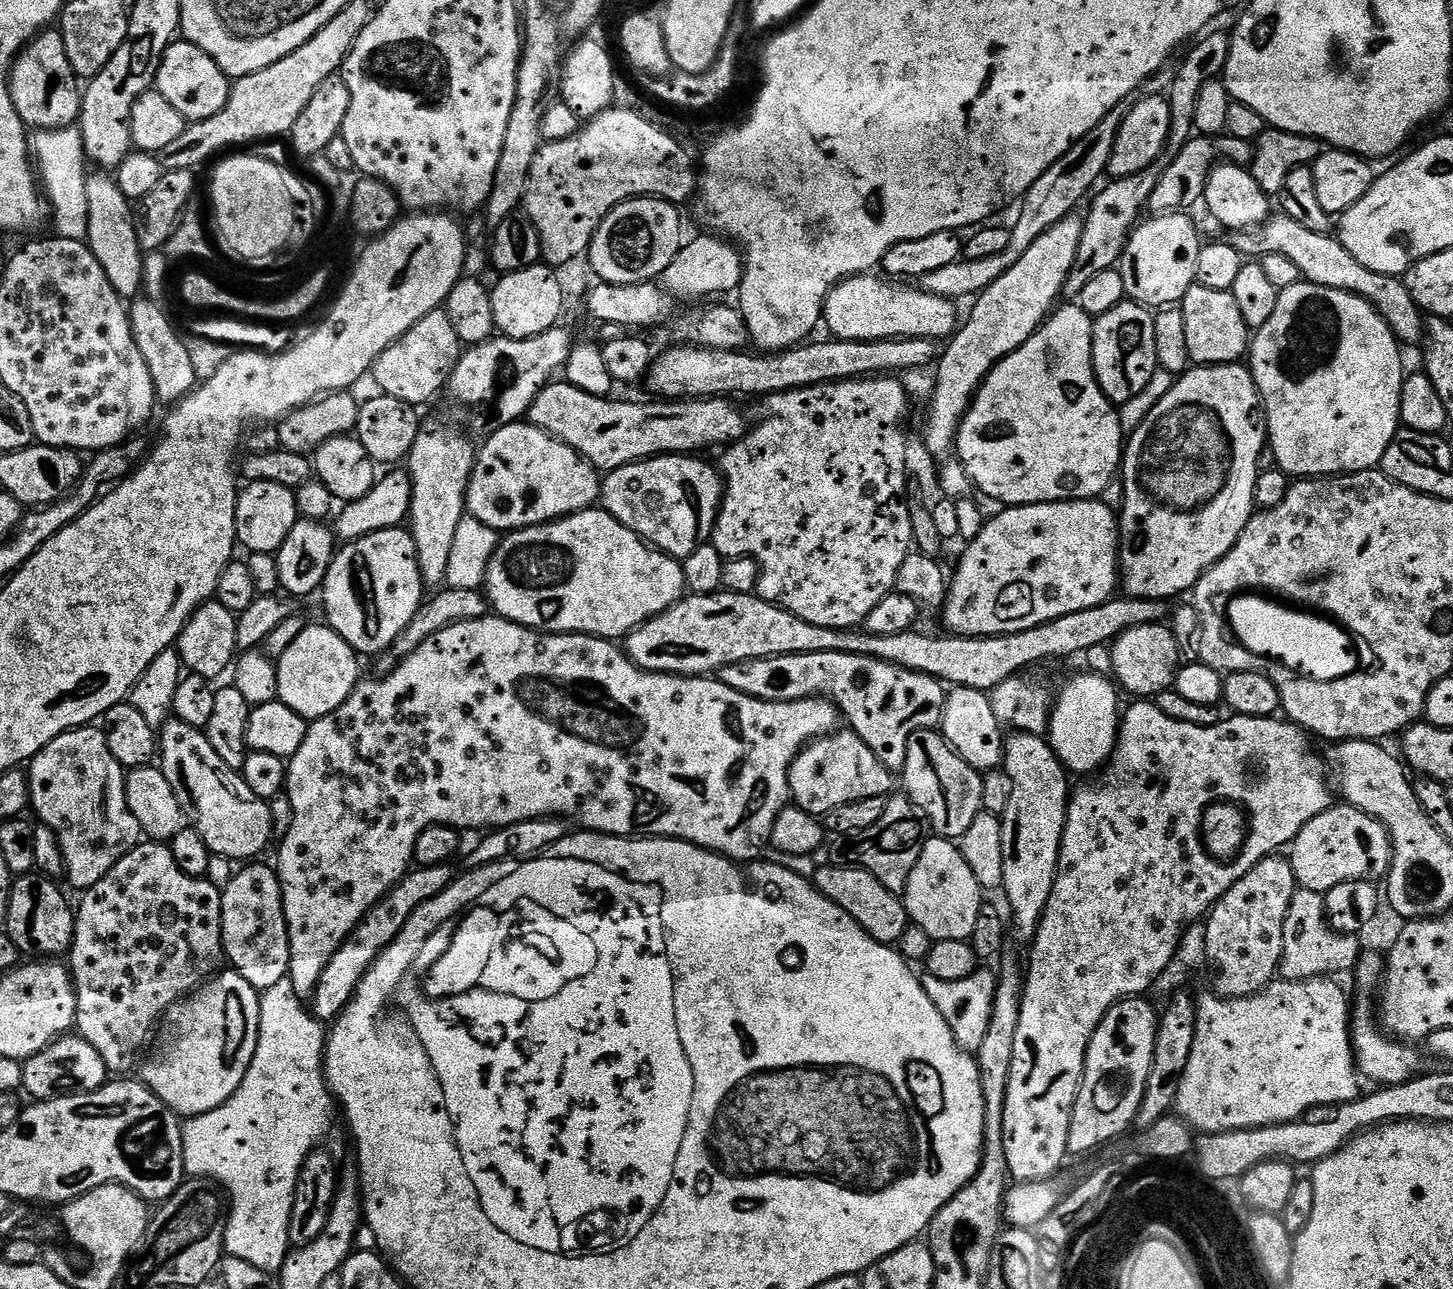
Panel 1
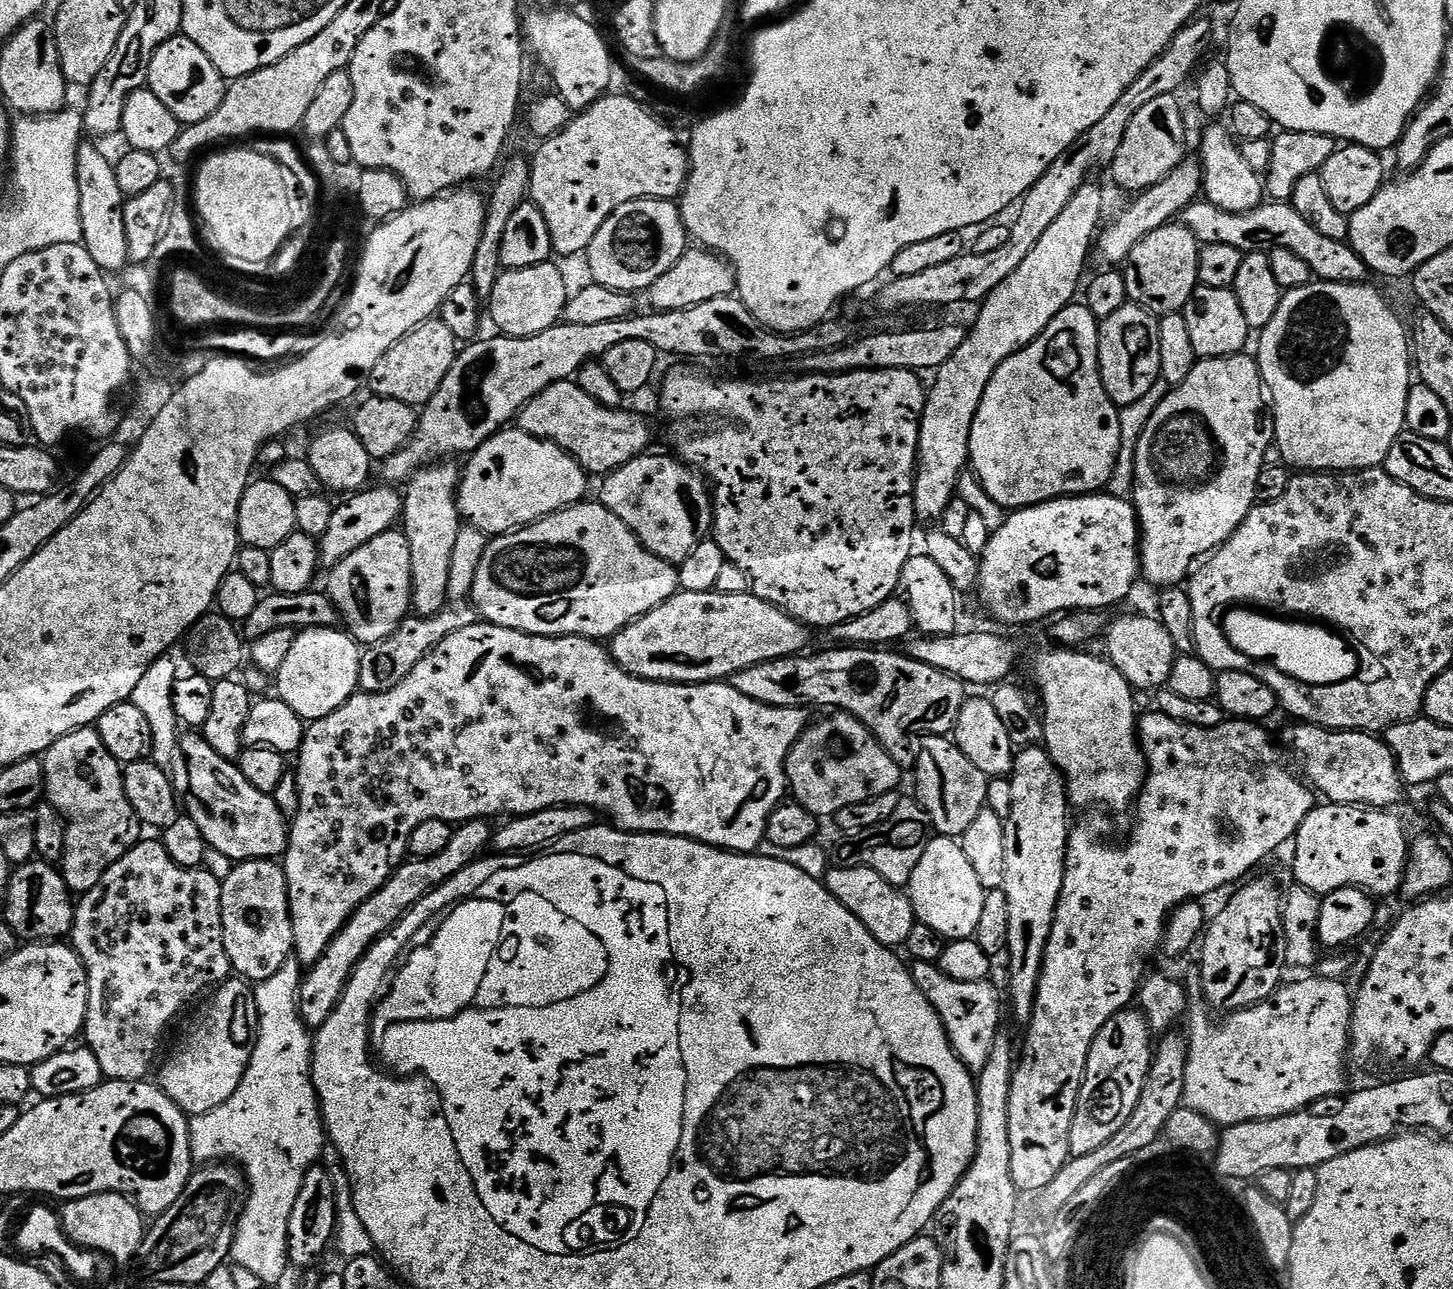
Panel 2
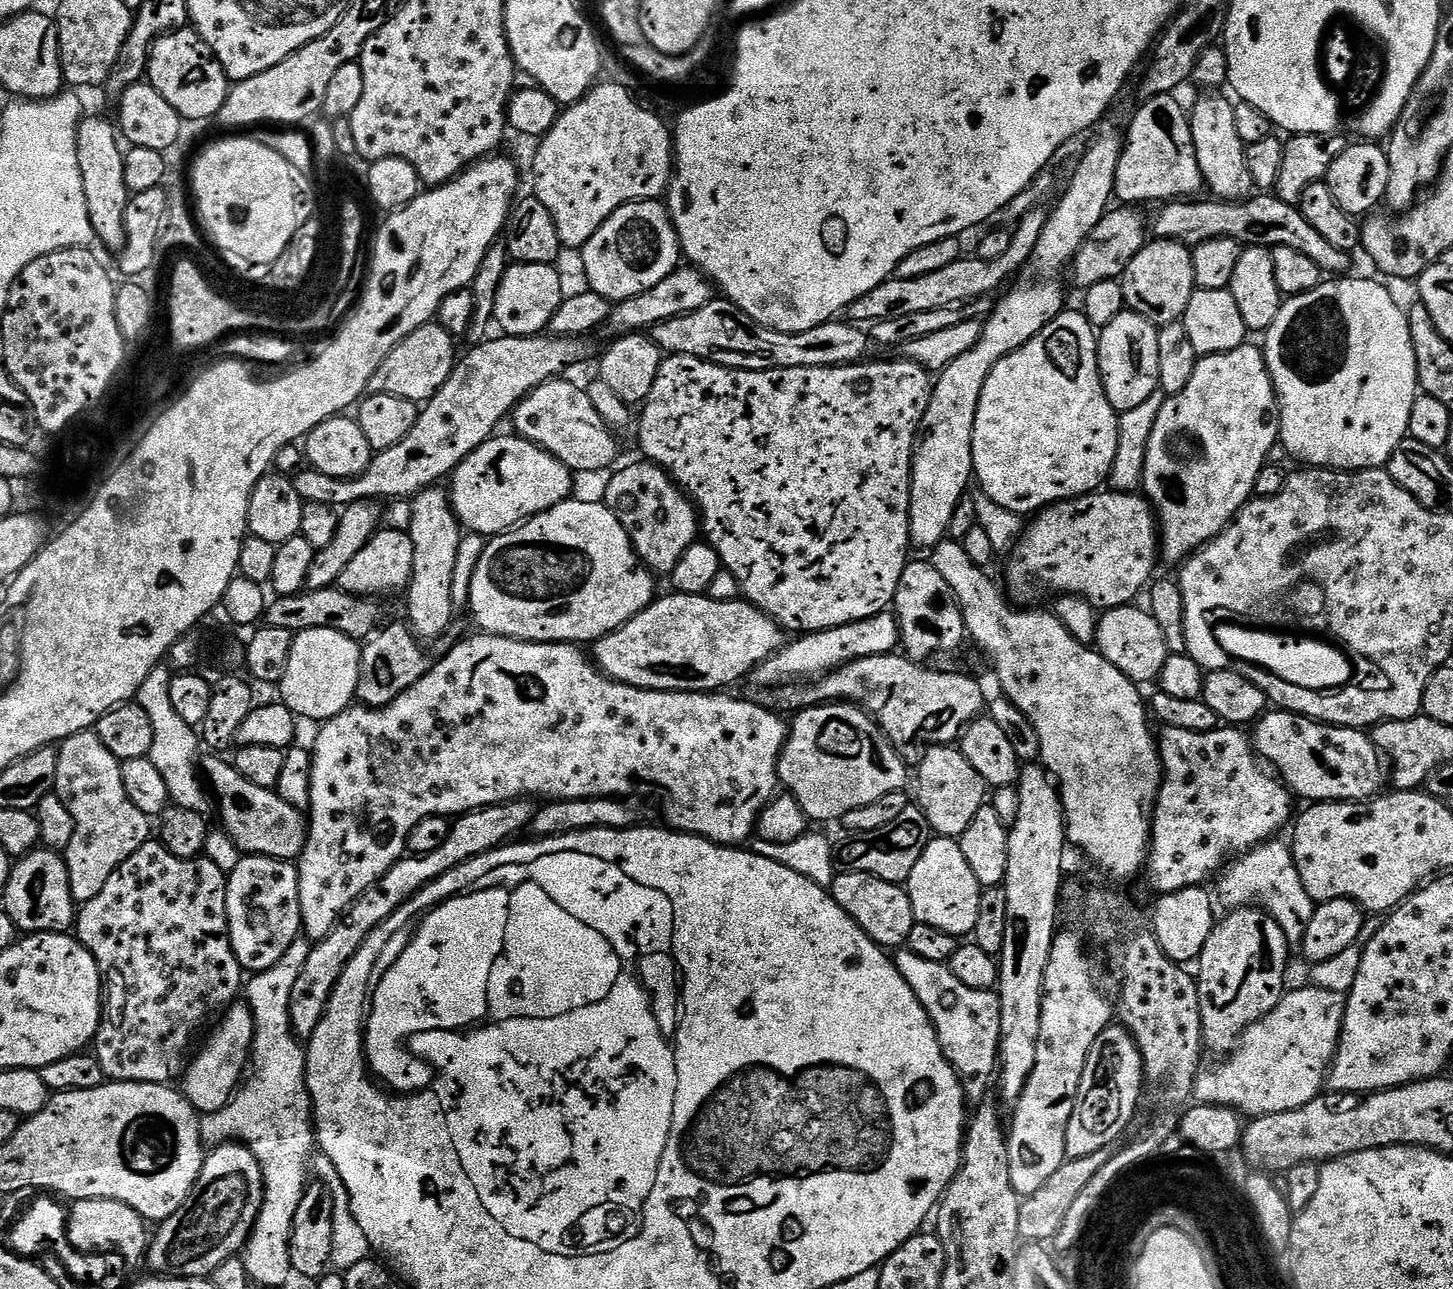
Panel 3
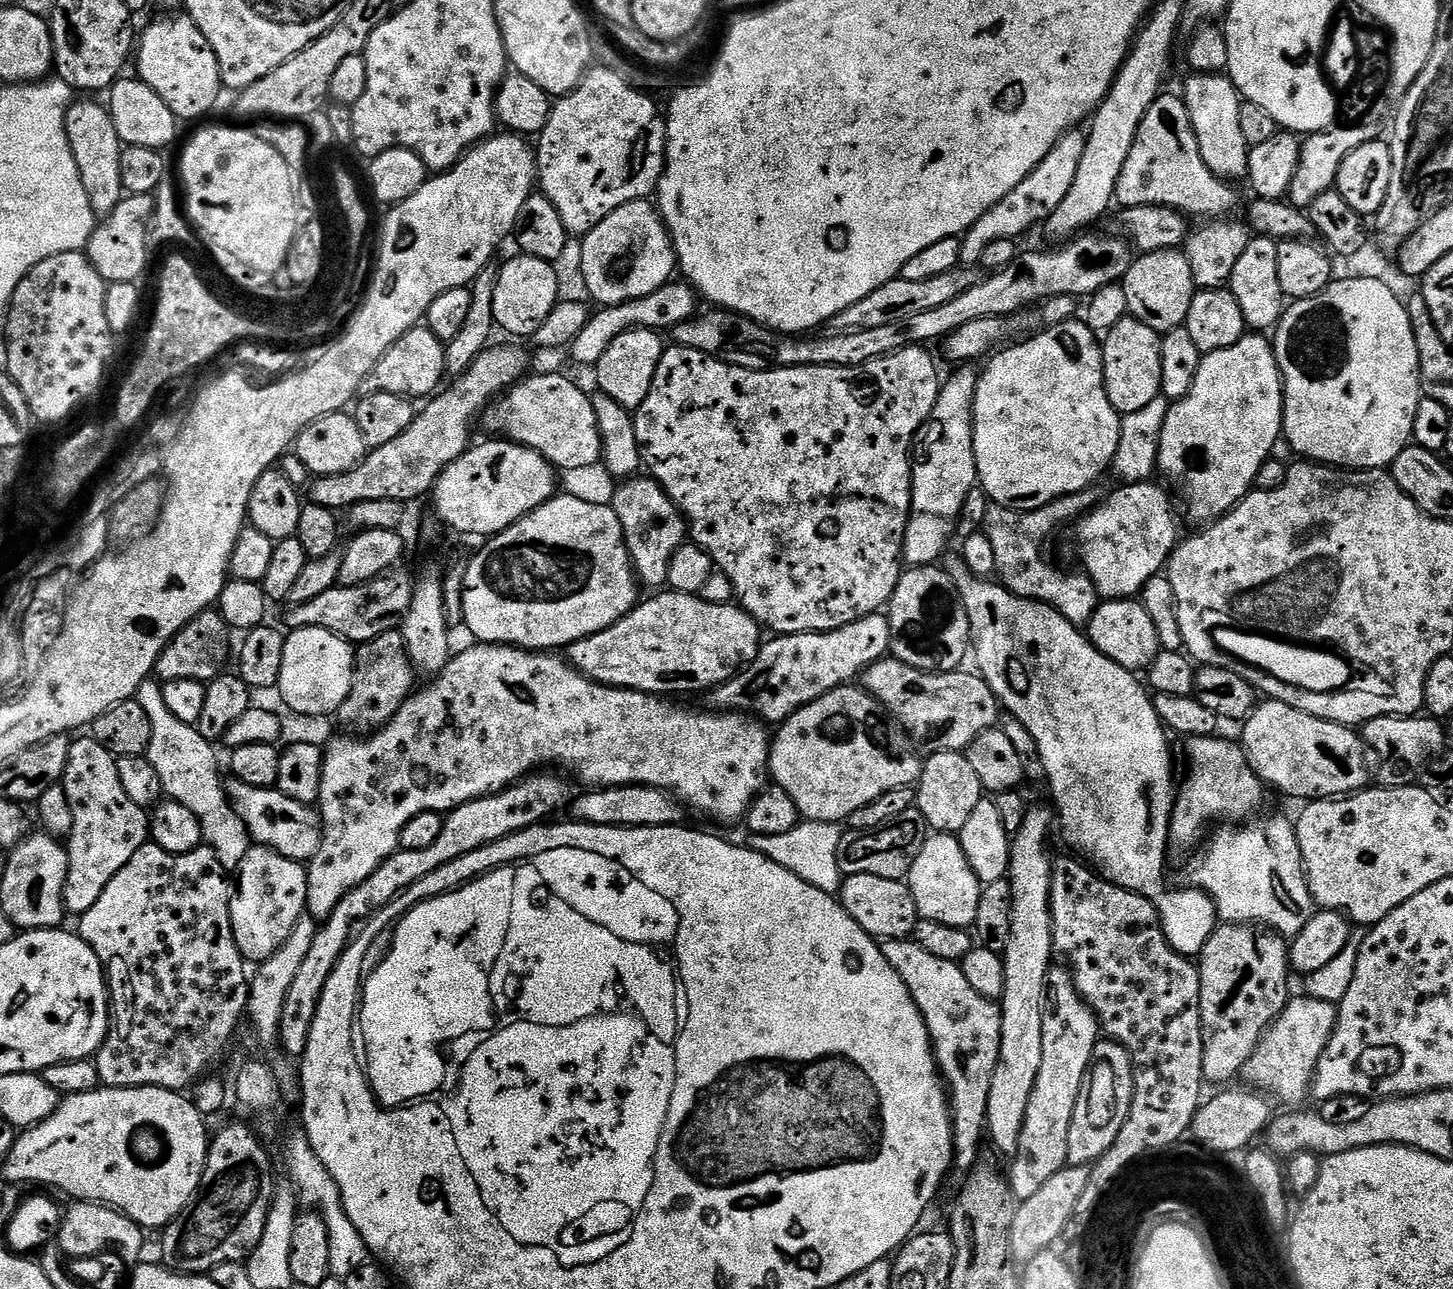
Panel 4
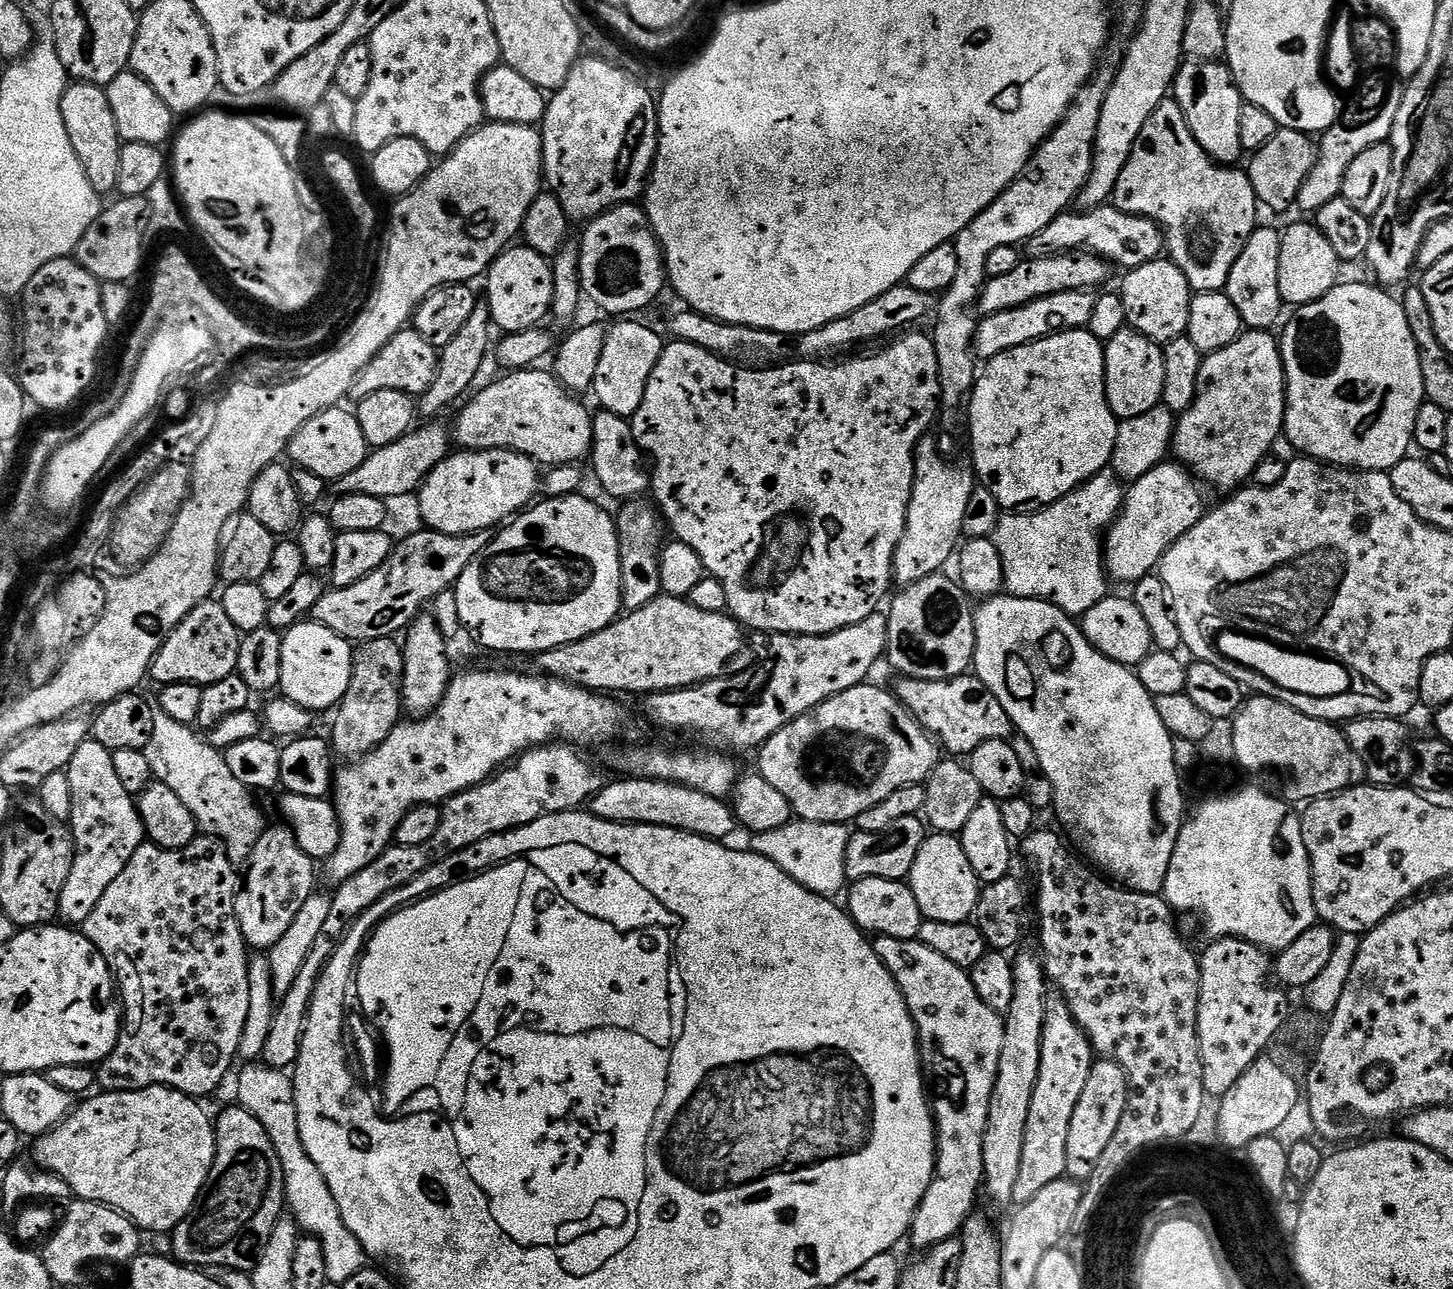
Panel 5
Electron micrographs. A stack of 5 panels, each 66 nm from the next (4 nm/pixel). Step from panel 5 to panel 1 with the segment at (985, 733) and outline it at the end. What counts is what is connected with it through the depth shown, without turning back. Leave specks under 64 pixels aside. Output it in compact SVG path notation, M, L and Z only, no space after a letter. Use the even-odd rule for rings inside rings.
M815 652L814 654L786 654L770 658L750 658L746 662L734 662L720 668L718 678L730 690L738 690L750 698L766 702L794 702L818 696L832 701L837 709L849 720L851 731L860 735L876 752L876 757L893 774L903 773L906 762L906 750L910 738L915 732L927 732L941 727L944 718L946 688L941 681L935 680L924 672L906 670L897 664L891 664L878 658L846 654L845 652Z

